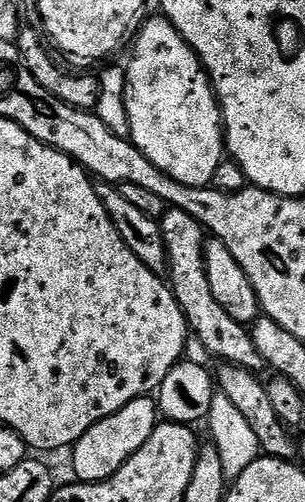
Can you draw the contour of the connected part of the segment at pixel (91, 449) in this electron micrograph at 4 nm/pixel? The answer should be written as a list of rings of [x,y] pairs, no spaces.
[[[142,397],[123,405],[119,413],[111,413],[111,417],[103,417],[71,448],[73,454],[73,471],[83,483],[101,483],[109,479],[121,468],[151,437],[159,422],[159,408],[156,398]]]

